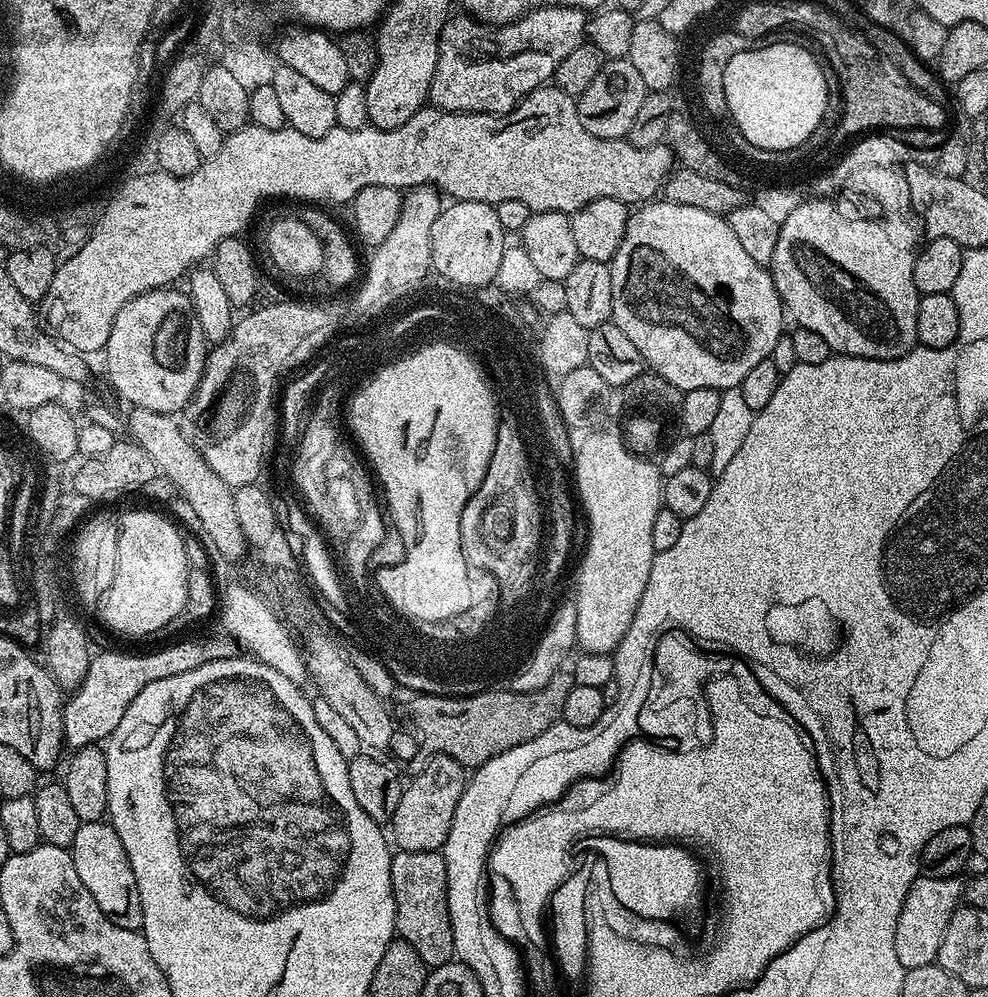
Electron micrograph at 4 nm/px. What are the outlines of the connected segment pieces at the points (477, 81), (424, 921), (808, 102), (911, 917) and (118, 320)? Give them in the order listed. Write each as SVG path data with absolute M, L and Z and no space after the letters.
M566 6L535 8L509 24L491 25L467 14L449 15L442 26L440 53L430 82L428 100L431 107L447 112L485 112L491 116L502 116L512 111L525 96L535 88L545 87L555 77L558 66L566 54L578 50L585 43L589 17L585 9Z
M397 851L392 857L390 866L390 882L396 903L396 936L410 942L414 950L418 950L418 958L427 964L429 969L443 964L453 963L454 930L450 926L450 910L448 909L448 875L443 851L439 852L401 852Z
M771 42L765 48L755 46L746 53L736 54L730 60L728 67L728 100L730 102L730 114L732 115L732 123L735 131L744 136L747 143L752 143L754 147L764 148L766 151L790 151L796 149L800 144L807 142L807 139L814 134L815 128L823 122L823 114L827 106L828 88L830 80L824 77L824 72L820 69L820 64L807 52L804 48L799 48L796 44L778 44Z
M919 875L902 902L902 914L898 914L898 930L894 936L894 946L898 950L898 962L905 970L936 963L936 955L942 946L942 934L950 926L950 918L961 907L965 881L950 878L930 878Z
M179 287L152 288L140 296L128 300L112 323L106 357L108 356L108 380L112 388L124 400L129 400L132 408L145 408L155 412L176 414L187 409L188 401L196 393L200 373L208 358L210 345L204 339L198 314L190 302L187 291Z

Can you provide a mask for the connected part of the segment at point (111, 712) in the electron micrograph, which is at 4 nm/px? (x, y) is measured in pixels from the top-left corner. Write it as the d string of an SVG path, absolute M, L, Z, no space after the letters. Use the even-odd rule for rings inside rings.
M219 635L204 636L201 640L180 640L141 656L132 652L97 651L91 657L86 674L69 695L73 696L63 701L65 745L75 750L107 741L118 722L122 722L122 714L126 714L130 702L134 702L150 682L162 682L162 678L174 678L174 674L186 674L186 670L198 670L198 666L206 662L233 659L238 652L236 641L227 635Z

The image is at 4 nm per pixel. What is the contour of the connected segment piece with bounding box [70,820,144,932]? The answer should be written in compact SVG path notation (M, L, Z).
M99 820L81 823L78 834L74 834L70 851L74 858L74 870L78 870L78 878L82 878L94 902L98 902L98 910L102 910L102 914L106 914L114 926L122 926L122 930L141 931L144 923L142 898L138 898L138 882L134 882L130 858L126 858L126 846L122 846L122 838L118 838L111 823Z

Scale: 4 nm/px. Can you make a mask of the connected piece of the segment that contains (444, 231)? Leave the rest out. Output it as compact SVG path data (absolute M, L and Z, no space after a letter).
M457 200L449 205L441 211L430 234L430 247L435 249L436 264L441 272L452 276L455 284L476 284L483 289L495 281L506 247L506 233L499 211L486 202Z

